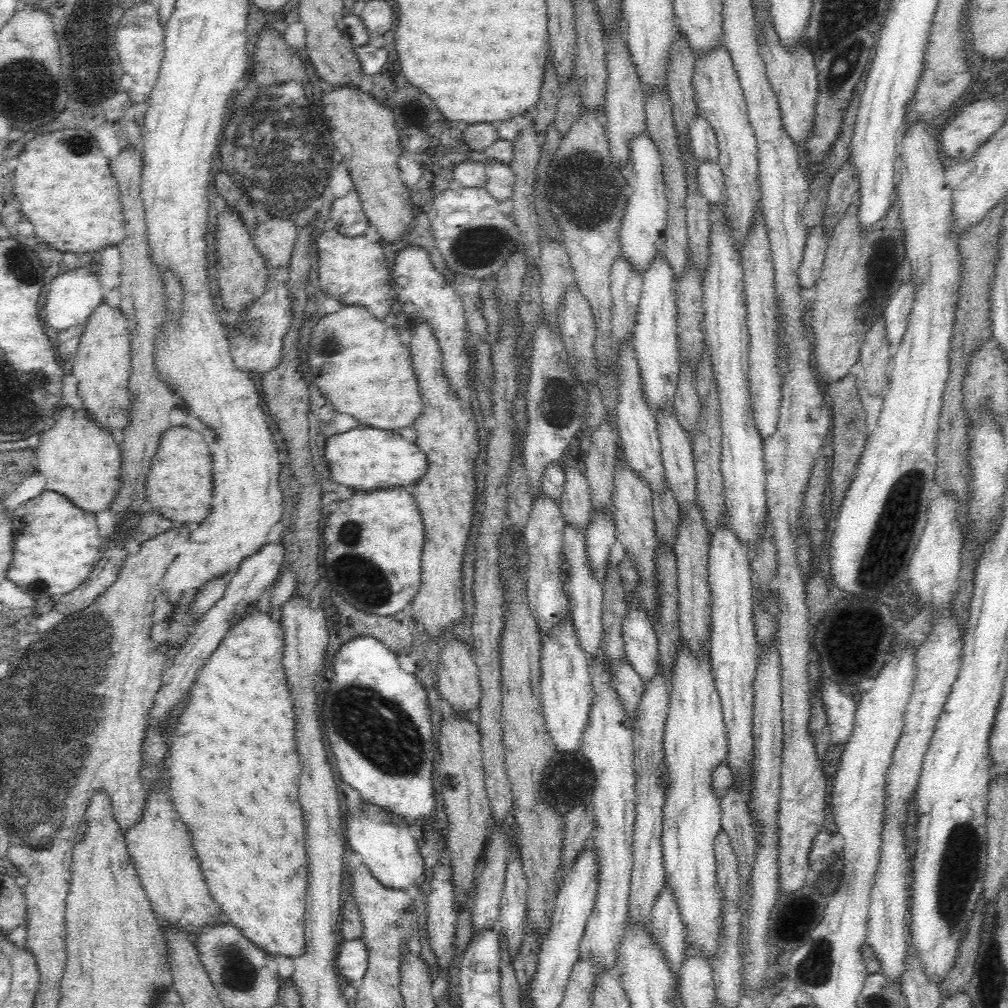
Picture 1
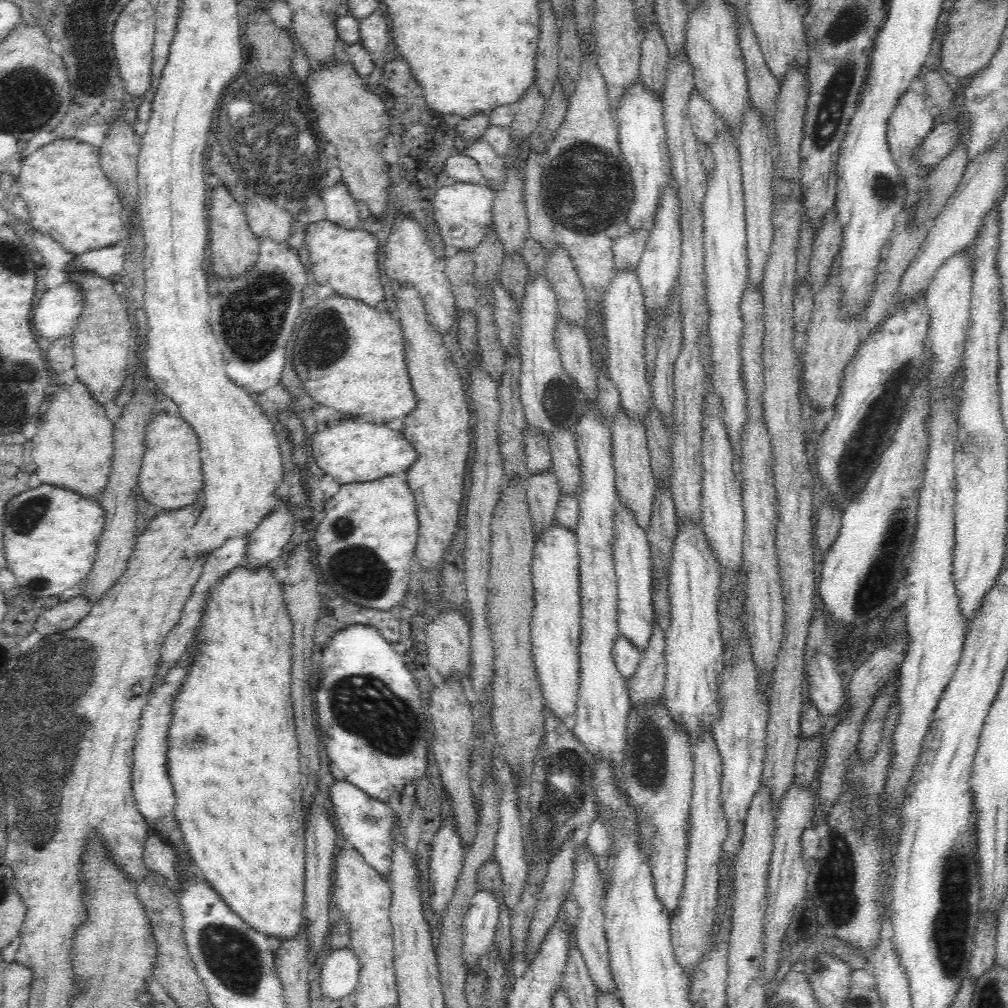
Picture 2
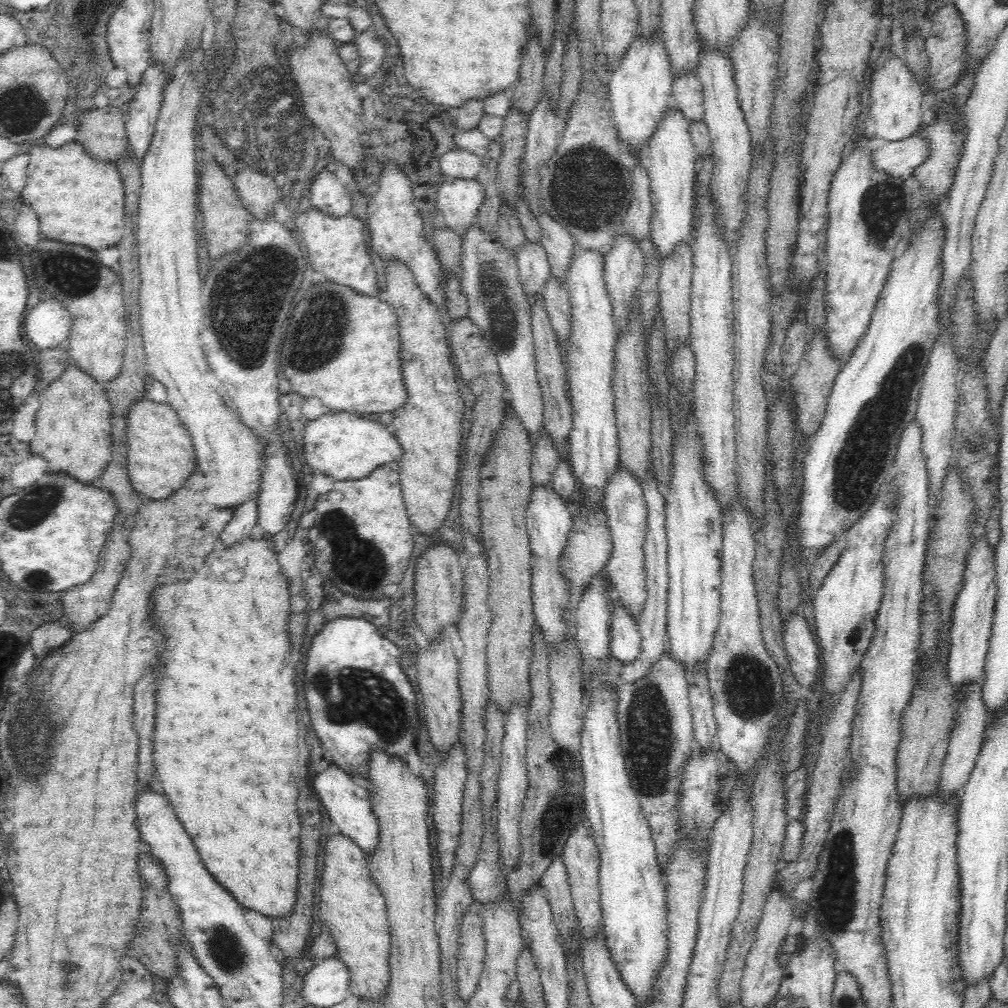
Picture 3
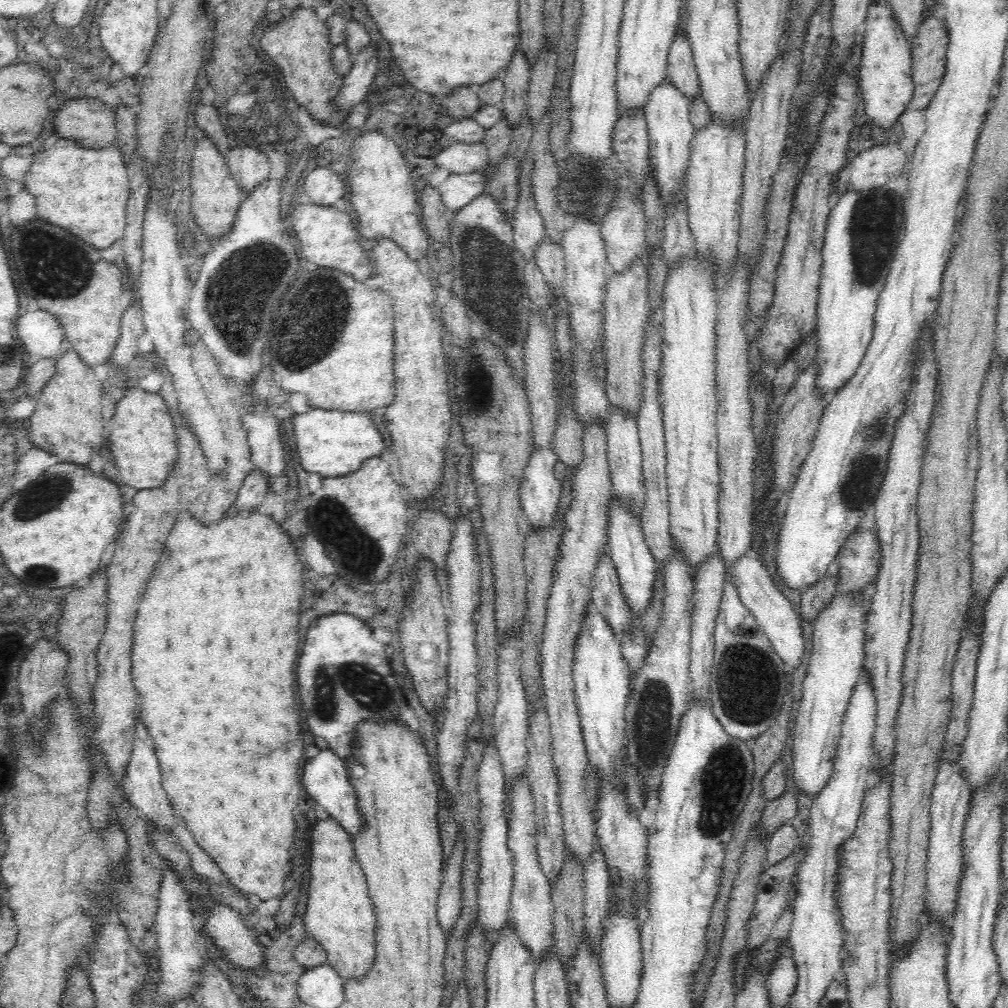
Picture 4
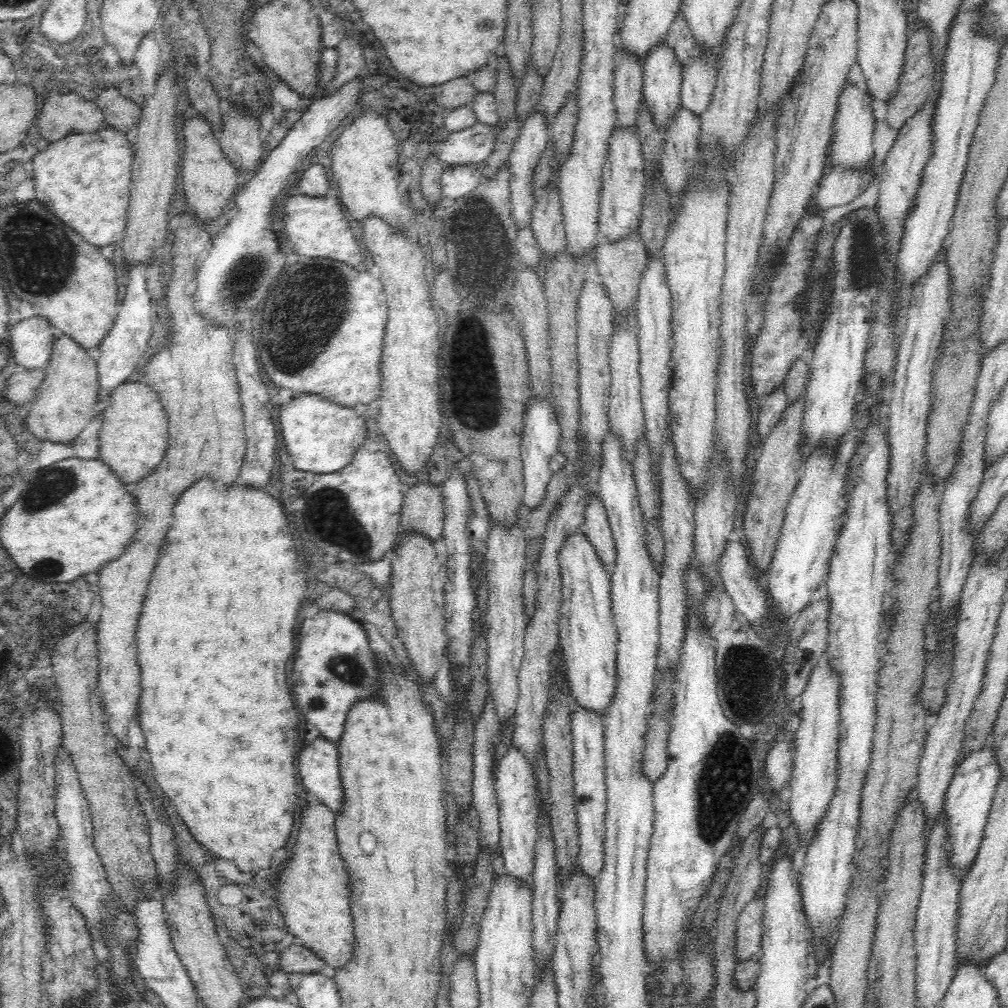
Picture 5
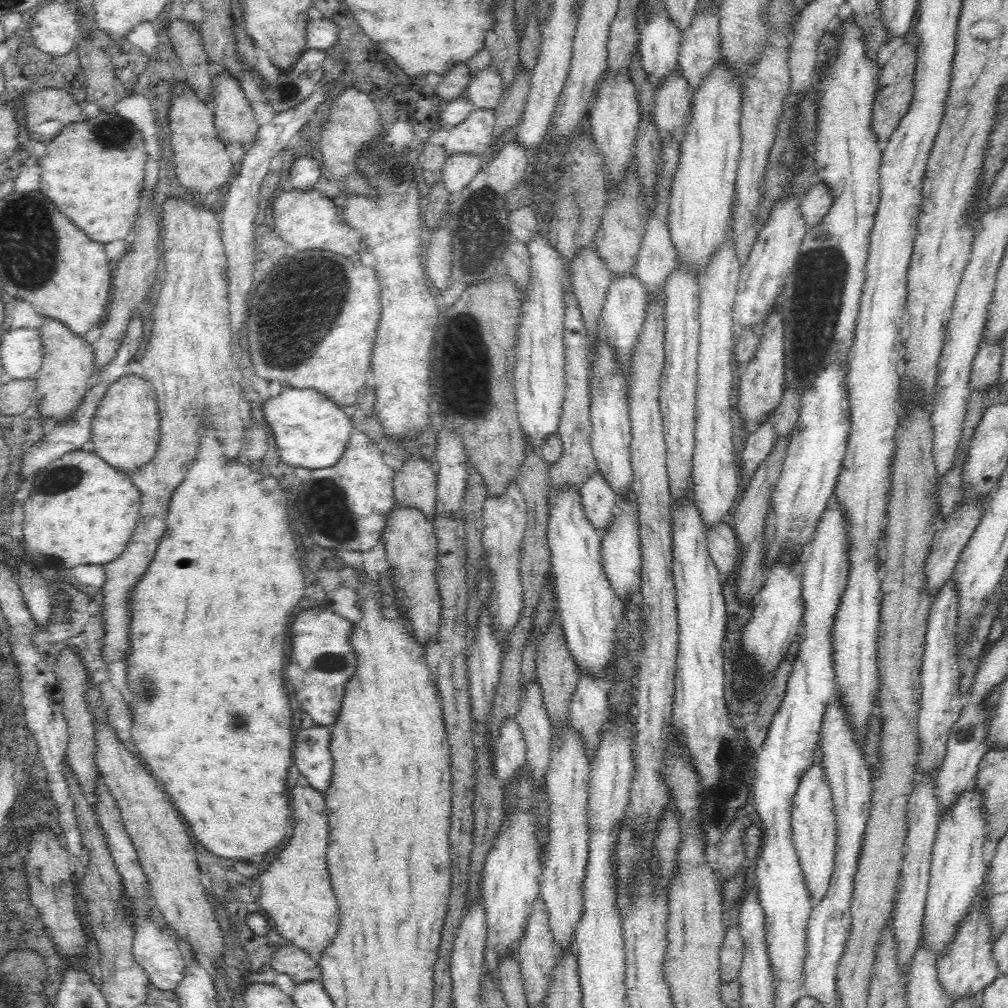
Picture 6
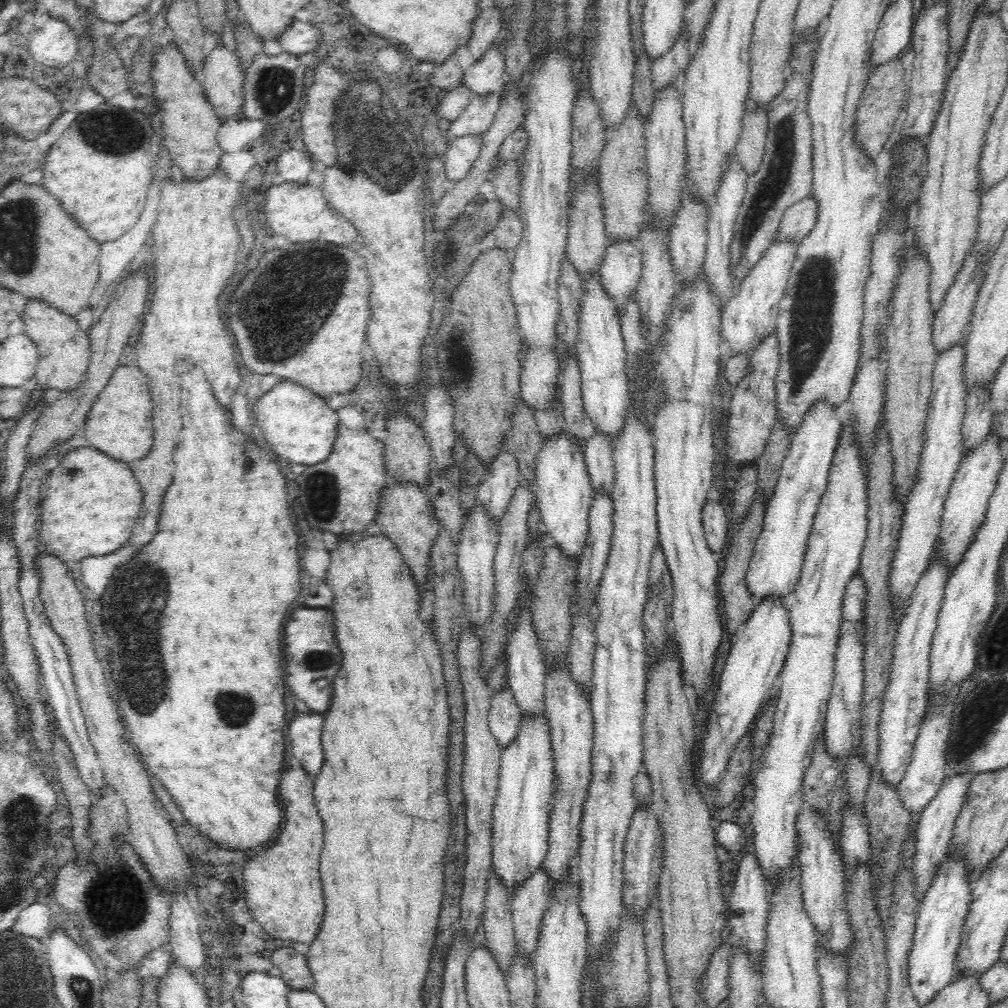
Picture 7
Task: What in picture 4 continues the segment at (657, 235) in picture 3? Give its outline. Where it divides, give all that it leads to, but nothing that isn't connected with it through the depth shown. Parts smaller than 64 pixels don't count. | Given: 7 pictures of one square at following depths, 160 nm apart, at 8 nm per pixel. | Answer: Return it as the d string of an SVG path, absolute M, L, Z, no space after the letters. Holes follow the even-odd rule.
M666 76L665 80L650 92L643 109L649 139L649 162L653 162L651 166L657 187L662 193L665 205L668 205L675 196L678 182L682 180L680 174L687 170L688 146L695 136L696 129L689 120L690 102Z

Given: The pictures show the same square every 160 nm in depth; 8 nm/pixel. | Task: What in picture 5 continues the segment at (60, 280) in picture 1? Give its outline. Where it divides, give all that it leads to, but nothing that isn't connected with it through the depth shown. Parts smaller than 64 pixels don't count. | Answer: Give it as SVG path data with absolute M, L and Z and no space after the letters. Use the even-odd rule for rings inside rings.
M44 317L18 321L7 333L10 357L16 370L44 371L50 358L56 329Z

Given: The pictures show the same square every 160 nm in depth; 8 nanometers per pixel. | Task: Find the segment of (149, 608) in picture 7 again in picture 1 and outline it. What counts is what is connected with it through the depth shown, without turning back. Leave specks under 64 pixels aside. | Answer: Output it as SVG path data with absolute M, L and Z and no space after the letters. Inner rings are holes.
M257 601L244 612L238 622L234 622L222 638L218 648L214 650L210 660L204 664L204 668L197 674L197 678L186 697L186 704L182 708L180 718L171 732L169 757L166 764L166 776L168 777L168 794L170 802L176 809L176 814L184 822L200 870L204 875L210 896L218 904L221 912L237 926L242 934L246 935L254 944L270 954L283 954L284 956L298 956L304 950L305 930L305 902L306 902L306 850L304 850L304 818L298 804L298 784L300 784L300 758L296 750L296 736L294 736L294 703L288 683L288 674L282 662L282 627L281 622L273 618L272 611L264 611Z

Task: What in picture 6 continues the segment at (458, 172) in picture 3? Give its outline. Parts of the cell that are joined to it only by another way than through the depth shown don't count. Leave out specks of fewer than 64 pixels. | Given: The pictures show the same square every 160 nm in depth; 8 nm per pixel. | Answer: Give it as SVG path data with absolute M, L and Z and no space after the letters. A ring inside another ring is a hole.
M475 108L467 118L454 128L447 128L448 135L442 144L446 154L471 152L482 154L484 146L492 139L496 126L494 108Z

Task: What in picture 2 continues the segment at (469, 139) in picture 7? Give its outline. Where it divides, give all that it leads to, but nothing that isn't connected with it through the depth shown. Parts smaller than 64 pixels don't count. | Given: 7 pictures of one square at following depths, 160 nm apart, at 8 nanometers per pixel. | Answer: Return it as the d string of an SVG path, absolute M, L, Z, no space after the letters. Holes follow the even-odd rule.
M466 182L451 183L440 187L434 196L434 220L439 228L439 235L444 240L448 250L463 248L472 251L480 244L486 222L492 220L492 206L495 192L486 184L470 184Z

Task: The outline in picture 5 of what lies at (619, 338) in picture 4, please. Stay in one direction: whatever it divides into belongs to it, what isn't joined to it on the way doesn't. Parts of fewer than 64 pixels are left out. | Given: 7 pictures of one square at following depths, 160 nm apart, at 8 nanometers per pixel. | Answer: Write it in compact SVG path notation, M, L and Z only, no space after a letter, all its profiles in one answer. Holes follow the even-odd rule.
M637 230L614 240L614 242L601 243L595 248L595 263L597 271L605 285L606 292L612 301L613 314L624 314L634 304L638 294L638 282L642 270L646 268L646 246Z

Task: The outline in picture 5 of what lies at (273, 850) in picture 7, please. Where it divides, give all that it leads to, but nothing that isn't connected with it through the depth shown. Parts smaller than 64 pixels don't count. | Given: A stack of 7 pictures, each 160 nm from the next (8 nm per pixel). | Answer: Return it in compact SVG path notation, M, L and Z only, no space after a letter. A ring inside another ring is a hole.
M322 802L310 805L307 803L300 810L302 824L290 859L274 881L274 901L278 905L278 911L282 913L286 931L322 959L326 966L338 968L352 958L354 933L348 875L344 873L336 841L335 812Z

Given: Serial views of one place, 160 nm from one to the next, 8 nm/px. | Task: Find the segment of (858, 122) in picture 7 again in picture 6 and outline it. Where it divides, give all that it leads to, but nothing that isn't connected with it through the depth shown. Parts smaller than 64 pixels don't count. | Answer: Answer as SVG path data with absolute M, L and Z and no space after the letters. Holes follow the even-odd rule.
M905 44L894 51L892 58L882 66L877 78L877 92L871 114L871 130L879 142L887 142L897 130L905 116L914 95L914 70L916 69L916 46Z

